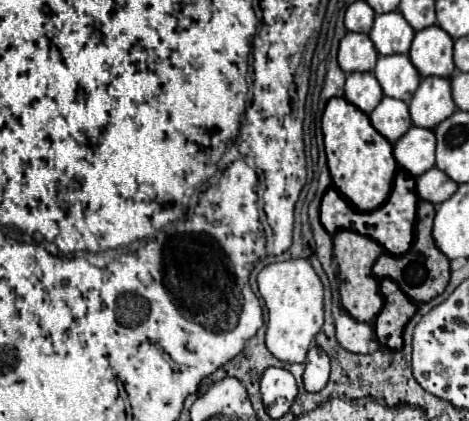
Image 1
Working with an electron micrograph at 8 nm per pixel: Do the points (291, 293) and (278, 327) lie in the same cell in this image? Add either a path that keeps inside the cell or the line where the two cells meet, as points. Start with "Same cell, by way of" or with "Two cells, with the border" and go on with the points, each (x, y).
Same cell, by way of (285, 309)

